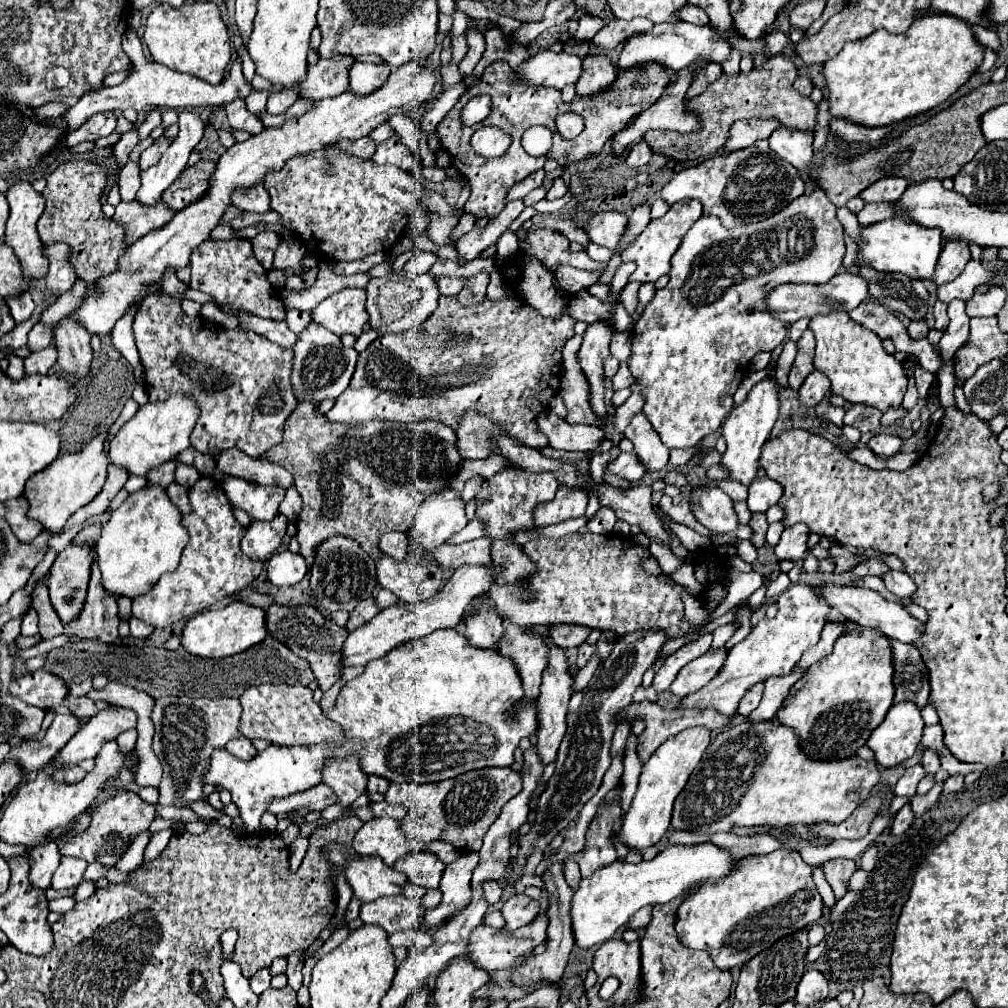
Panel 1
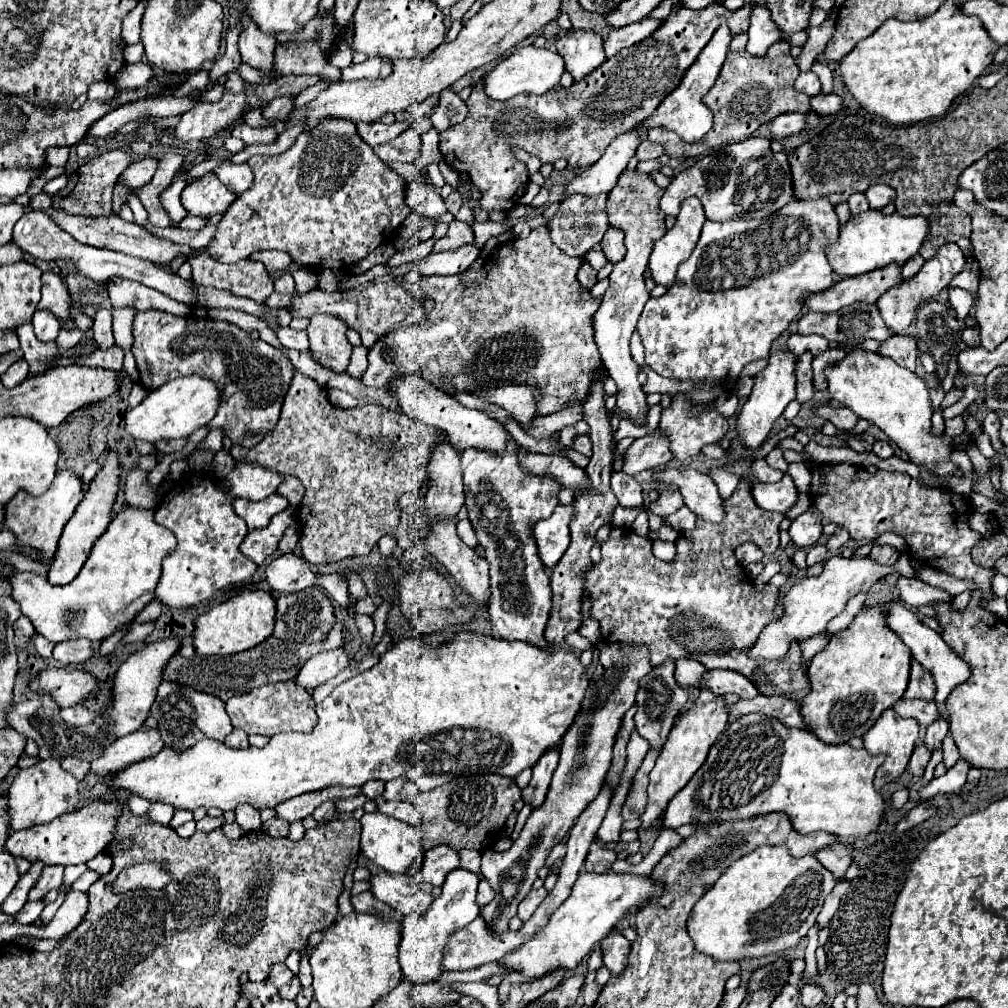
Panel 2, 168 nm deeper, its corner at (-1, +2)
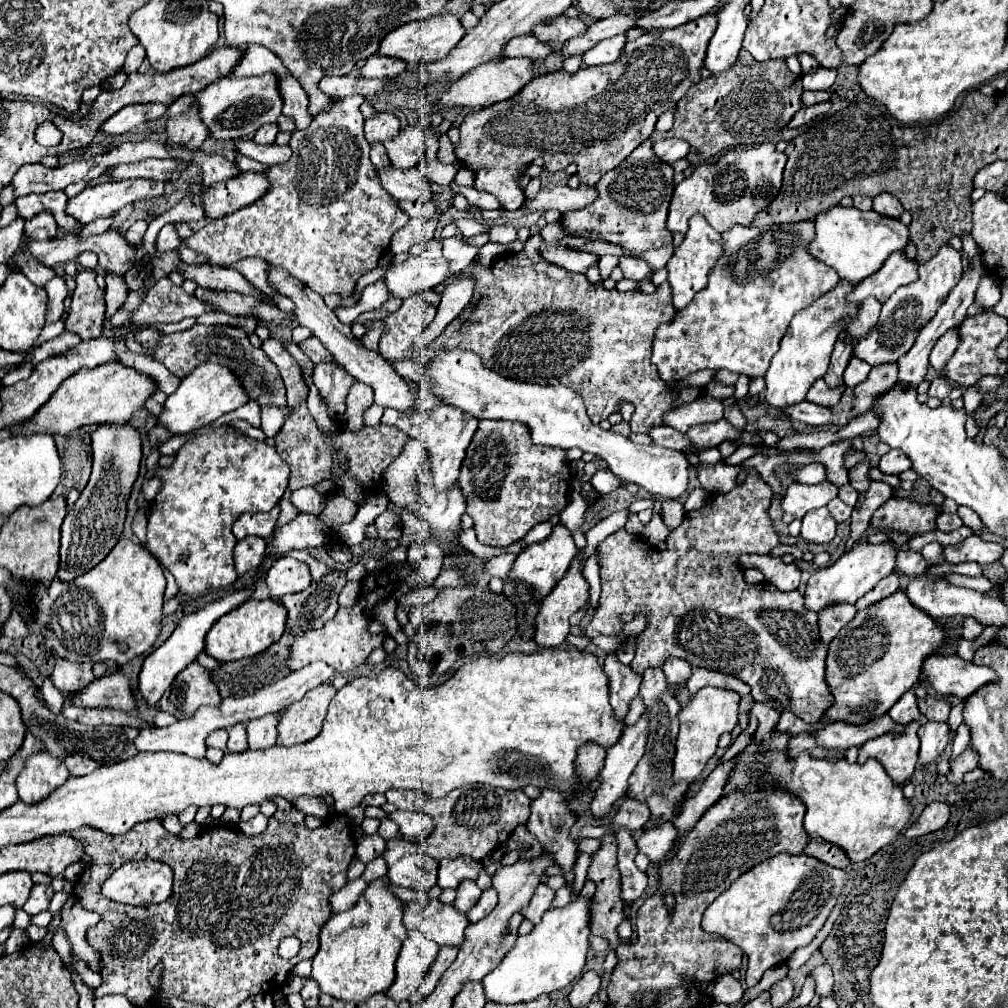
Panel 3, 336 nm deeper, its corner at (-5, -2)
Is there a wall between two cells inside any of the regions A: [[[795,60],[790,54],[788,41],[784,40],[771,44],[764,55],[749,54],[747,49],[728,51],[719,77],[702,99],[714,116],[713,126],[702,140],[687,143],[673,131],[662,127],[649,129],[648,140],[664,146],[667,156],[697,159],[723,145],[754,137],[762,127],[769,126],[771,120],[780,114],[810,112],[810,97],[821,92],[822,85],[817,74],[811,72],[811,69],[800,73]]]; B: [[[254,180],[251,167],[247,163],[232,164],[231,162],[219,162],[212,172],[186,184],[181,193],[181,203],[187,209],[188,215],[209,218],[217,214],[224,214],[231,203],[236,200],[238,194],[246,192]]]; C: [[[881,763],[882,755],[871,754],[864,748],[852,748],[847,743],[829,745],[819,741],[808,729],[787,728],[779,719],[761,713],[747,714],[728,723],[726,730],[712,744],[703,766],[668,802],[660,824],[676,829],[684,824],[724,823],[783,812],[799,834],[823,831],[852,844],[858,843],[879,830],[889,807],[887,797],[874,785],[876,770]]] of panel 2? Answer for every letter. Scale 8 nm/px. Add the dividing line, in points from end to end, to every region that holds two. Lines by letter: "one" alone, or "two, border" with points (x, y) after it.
A: two, border (799, 72), (794, 80), (794, 87), (798, 91), (803, 91), (810, 96)
B: two, border (212, 171), (223, 184), (236, 195)
C: one

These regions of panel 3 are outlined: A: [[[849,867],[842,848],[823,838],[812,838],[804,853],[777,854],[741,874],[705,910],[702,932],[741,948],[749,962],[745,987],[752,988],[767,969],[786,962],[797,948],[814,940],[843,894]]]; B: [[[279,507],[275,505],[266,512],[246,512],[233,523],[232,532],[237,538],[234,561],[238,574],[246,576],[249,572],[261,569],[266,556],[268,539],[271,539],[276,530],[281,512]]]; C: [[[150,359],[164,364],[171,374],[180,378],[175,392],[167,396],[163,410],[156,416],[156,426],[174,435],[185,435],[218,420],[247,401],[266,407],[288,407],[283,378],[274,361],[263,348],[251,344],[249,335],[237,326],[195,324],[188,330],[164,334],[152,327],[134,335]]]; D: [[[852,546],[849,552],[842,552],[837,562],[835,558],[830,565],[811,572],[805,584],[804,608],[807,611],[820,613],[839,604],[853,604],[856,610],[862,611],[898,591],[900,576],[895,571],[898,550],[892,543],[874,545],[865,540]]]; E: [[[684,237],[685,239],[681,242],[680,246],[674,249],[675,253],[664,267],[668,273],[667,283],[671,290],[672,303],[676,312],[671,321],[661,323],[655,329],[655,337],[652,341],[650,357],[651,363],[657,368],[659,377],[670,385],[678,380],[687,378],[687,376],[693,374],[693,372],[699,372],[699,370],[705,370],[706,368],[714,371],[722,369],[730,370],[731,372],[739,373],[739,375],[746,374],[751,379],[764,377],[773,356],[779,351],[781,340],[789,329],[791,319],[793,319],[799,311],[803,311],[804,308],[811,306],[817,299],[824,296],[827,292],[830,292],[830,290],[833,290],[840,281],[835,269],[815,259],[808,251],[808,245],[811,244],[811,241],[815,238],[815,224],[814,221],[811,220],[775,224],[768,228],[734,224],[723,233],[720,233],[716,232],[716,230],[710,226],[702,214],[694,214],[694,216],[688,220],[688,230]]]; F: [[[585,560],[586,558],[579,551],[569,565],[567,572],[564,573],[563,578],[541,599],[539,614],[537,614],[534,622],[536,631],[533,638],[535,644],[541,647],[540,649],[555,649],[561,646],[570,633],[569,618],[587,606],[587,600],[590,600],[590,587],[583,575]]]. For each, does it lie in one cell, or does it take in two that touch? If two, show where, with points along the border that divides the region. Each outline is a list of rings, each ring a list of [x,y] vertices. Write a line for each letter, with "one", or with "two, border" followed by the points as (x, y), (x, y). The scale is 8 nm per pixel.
A: two, border (804, 853), (825, 861), (845, 870)
B: two, border (267, 539), (258, 535), (248, 535), (237, 541)
C: two, border (180, 379), (201, 363), (214, 361), (225, 366), (235, 376), (246, 393), (248, 400)
D: two, border (894, 571), (883, 577), (855, 604)
E: two, border (720, 233), (722, 250), (707, 272), (706, 283), (682, 308), (676, 309)
F: one

